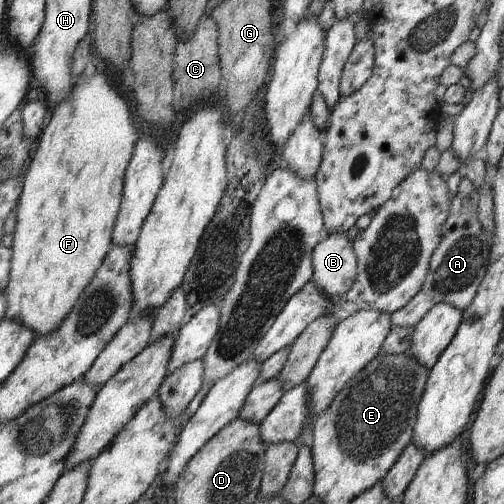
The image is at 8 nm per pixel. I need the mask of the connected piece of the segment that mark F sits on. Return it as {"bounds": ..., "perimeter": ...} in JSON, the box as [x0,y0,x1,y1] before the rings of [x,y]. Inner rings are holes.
{"bounds":[4,64,138,338],"perimeter":[[[97,64],[97,67],[98,69],[89,80],[85,80],[81,75],[76,78],[74,86],[72,86],[72,90],[68,94],[68,98],[62,100],[54,108],[50,123],[35,143],[32,156],[28,160],[26,170],[23,173],[23,190],[19,197],[18,212],[16,212],[16,218],[18,220],[16,220],[16,230],[13,233],[14,242],[12,242],[11,247],[12,265],[9,273],[9,282],[4,293],[7,297],[7,308],[4,317],[18,322],[26,329],[29,329],[35,335],[35,338],[38,338],[38,336],[47,336],[60,326],[60,322],[68,316],[68,312],[76,304],[78,296],[84,292],[84,288],[88,286],[88,282],[94,278],[94,274],[100,268],[100,264],[106,258],[106,254],[112,250],[113,242],[111,237],[122,201],[125,171],[134,153],[136,140],[138,140],[138,128],[136,128],[134,120],[132,120],[132,114],[128,110],[126,100],[116,92],[117,87],[114,87],[115,83],[110,78],[106,78],[107,74],[104,72],[105,66]]]}

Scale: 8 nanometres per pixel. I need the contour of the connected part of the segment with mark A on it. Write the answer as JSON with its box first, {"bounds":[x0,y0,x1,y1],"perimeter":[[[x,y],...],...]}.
{"bounds":[391,175,490,328],"perimeter":[[[465,175],[451,200],[448,220],[442,230],[442,240],[430,258],[424,284],[406,306],[391,315],[392,327],[415,328],[416,324],[439,303],[452,304],[462,312],[472,304],[490,265],[488,234],[482,228],[478,214],[478,191]]]}

